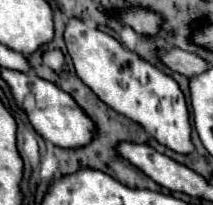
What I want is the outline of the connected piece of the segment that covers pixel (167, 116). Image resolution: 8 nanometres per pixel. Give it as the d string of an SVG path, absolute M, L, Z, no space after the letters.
M79 19L69 21L65 29L65 45L73 59L77 75L99 95L101 101L109 103L109 107L121 111L125 117L141 123L151 137L155 137L169 149L177 153L193 151L185 95L169 75L165 75L151 63L139 59L135 53L127 51L107 33L95 27L87 27Z

